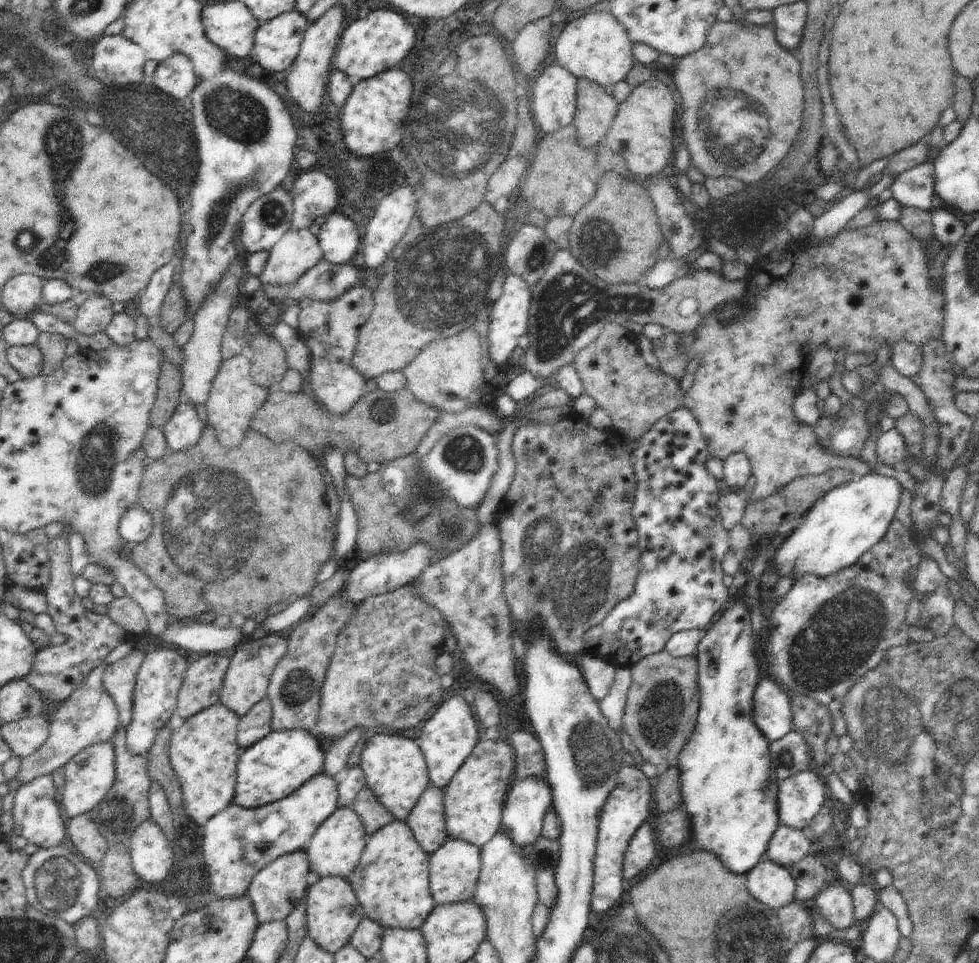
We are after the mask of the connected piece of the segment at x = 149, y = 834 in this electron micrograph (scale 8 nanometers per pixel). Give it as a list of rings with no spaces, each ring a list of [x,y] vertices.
[[[148,818],[134,830],[128,846],[131,866],[140,880],[155,885],[168,877],[174,862],[173,848],[154,820]]]

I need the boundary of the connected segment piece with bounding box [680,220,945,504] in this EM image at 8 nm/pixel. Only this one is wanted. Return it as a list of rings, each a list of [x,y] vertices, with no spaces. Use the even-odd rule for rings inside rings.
[[[884,221],[881,223],[872,223],[868,226],[847,231],[842,230],[835,233],[834,236],[828,238],[828,240],[822,241],[817,247],[811,246],[811,238],[806,244],[795,244],[785,257],[779,262],[774,263],[773,261],[757,260],[753,267],[750,267],[750,278],[749,278],[749,290],[747,296],[742,301],[745,306],[745,313],[735,319],[731,325],[724,327],[717,320],[717,312],[721,309],[718,306],[710,315],[705,317],[703,324],[700,328],[696,328],[694,332],[680,333],[680,346],[684,350],[684,354],[691,354],[691,360],[698,360],[700,364],[698,371],[694,374],[694,384],[692,388],[685,392],[684,395],[684,407],[692,410],[696,422],[700,424],[702,428],[702,438],[704,442],[710,446],[710,452],[712,452],[713,458],[720,458],[725,460],[734,454],[734,452],[743,451],[744,454],[748,454],[750,458],[750,465],[752,466],[752,473],[756,478],[756,486],[750,494],[750,498],[746,500],[747,504],[750,502],[760,502],[768,496],[772,496],[774,492],[782,490],[786,484],[789,484],[792,480],[813,475],[817,476],[828,472],[829,470],[840,468],[854,468],[854,462],[858,462],[859,457],[855,458],[838,458],[838,454],[828,454],[828,450],[824,449],[818,444],[818,438],[816,432],[814,432],[814,426],[808,426],[808,424],[802,424],[796,420],[794,416],[794,410],[792,410],[792,404],[796,400],[796,396],[800,392],[802,378],[806,375],[807,370],[807,356],[810,352],[817,352],[818,348],[826,346],[830,348],[832,352],[838,352],[839,350],[846,350],[846,354],[853,353],[874,353],[877,354],[882,344],[890,345],[893,347],[894,344],[898,343],[898,340],[906,340],[906,342],[915,343],[920,346],[938,340],[942,338],[943,318],[944,318],[944,303],[945,294],[942,289],[938,291],[935,285],[932,285],[932,280],[929,278],[927,262],[927,254],[925,253],[925,246],[923,242],[920,242],[917,238],[914,238],[900,221]]]

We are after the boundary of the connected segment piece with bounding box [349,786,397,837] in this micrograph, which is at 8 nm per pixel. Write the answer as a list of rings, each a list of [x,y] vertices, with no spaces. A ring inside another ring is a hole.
[[[367,786],[362,788],[362,791],[356,796],[354,803],[349,808],[352,808],[358,814],[360,822],[362,822],[362,828],[364,828],[368,837],[397,820],[392,816],[390,810],[386,810],[378,802],[378,798]]]

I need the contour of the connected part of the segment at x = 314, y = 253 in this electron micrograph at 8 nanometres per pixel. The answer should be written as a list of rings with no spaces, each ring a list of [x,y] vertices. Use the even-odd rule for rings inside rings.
[[[288,229],[269,250],[269,257],[258,278],[262,285],[293,285],[320,259],[319,237],[310,229]]]

